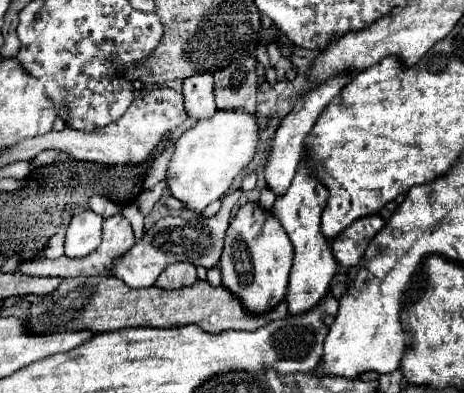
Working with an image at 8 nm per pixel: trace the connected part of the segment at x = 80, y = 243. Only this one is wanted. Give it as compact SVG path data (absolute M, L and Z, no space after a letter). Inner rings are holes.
M89 209L77 213L71 219L71 225L69 225L67 235L65 235L65 255L67 257L85 257L85 255L93 253L101 243L101 223L103 223L103 217L99 217L97 213L89 211Z

